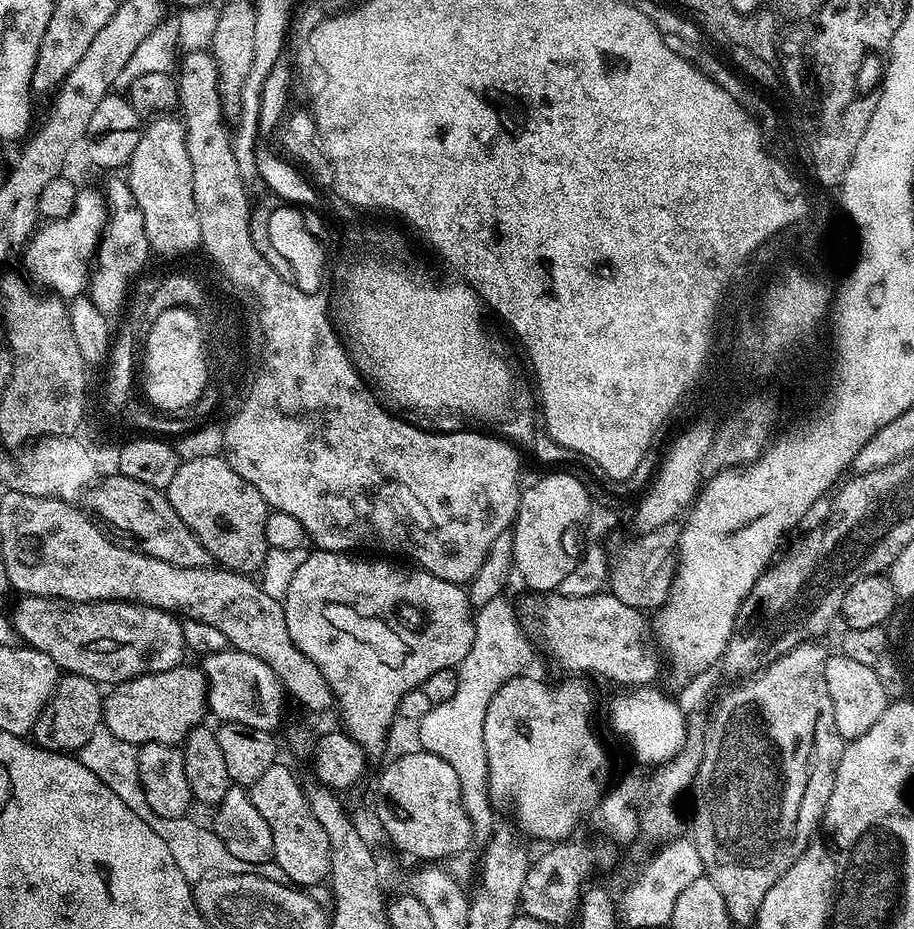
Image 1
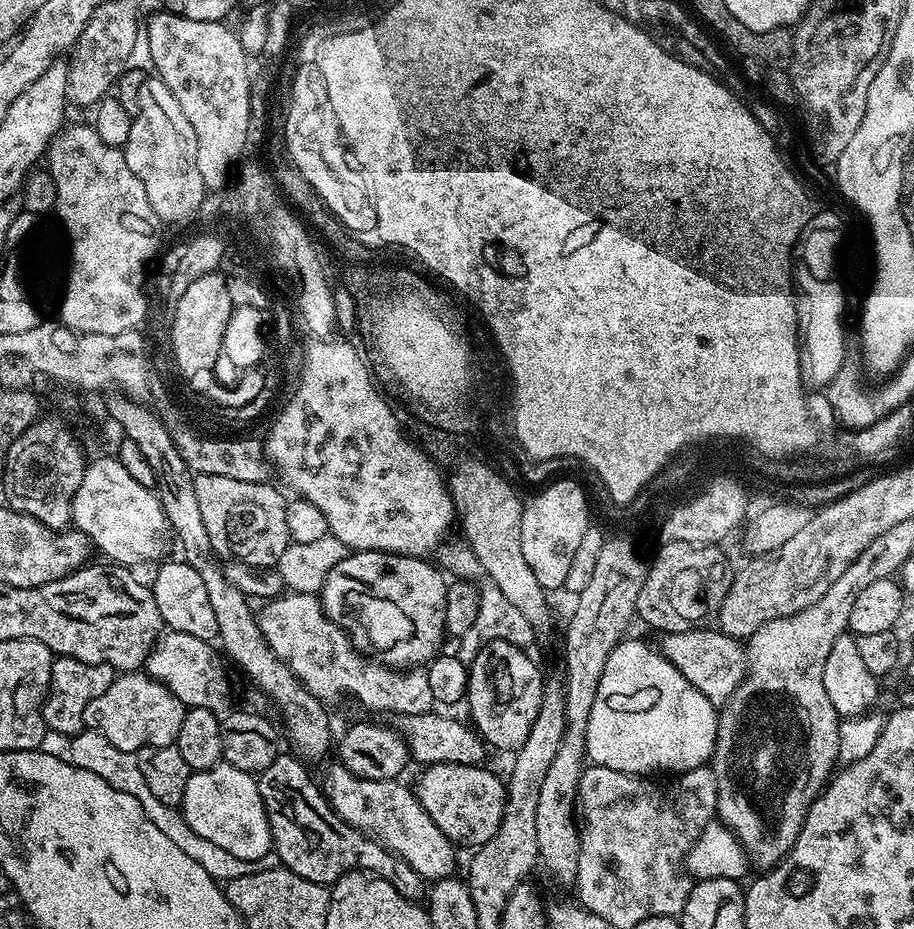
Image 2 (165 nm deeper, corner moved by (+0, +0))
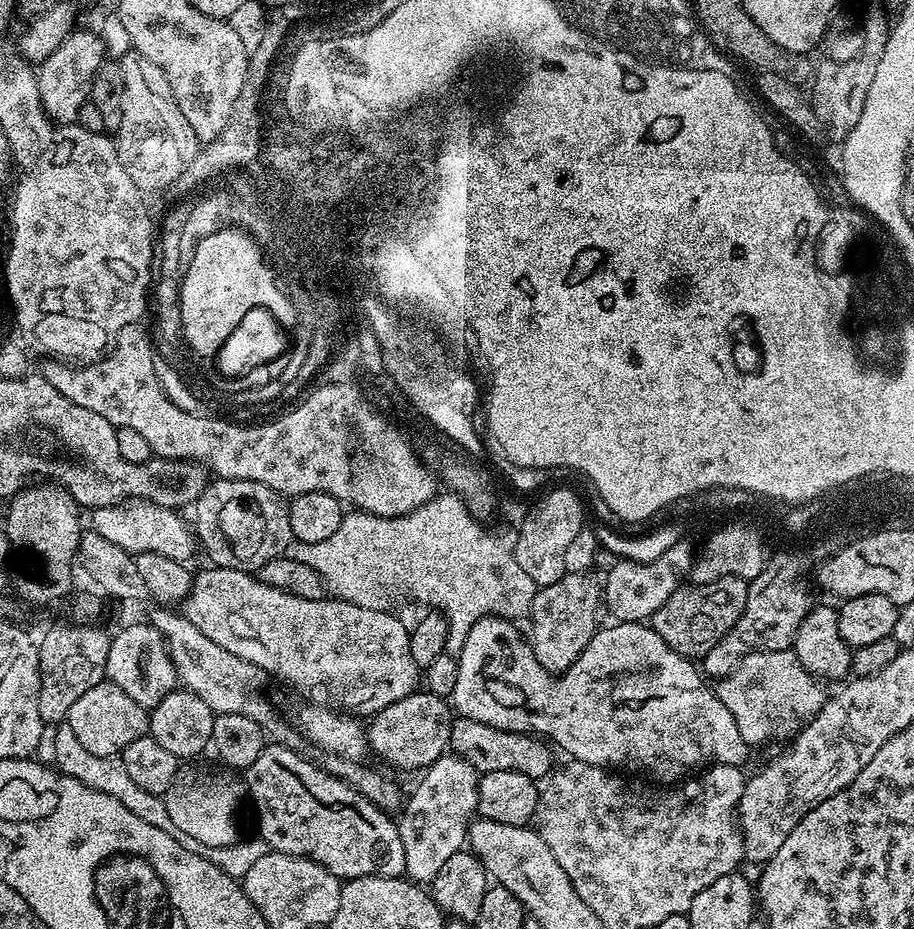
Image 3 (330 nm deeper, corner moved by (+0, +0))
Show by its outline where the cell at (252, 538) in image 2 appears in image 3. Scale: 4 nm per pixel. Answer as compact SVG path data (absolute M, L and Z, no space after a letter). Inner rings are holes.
M213 479L196 500L194 511L196 511L195 539L201 549L204 547L205 554L212 559L209 561L217 568L237 568L243 572L255 573L262 566L266 566L270 558L285 555L289 544L293 543L290 514L285 497L258 482Z

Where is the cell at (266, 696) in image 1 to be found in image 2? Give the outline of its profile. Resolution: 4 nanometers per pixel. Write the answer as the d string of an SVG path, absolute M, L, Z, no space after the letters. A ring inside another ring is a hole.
M164 630L153 640L146 657L146 672L162 686L169 688L183 702L185 709L211 708L220 710L228 696L228 680L220 669L221 657L207 640L191 634Z

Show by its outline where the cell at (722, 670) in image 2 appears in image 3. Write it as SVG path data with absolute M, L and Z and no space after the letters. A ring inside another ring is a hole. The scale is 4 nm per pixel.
M774 650L773 652L750 652L741 655L740 663L733 668L729 676L717 679L714 684L716 697L730 710L734 717L734 723L738 725L738 734L750 746L764 744L772 739L783 728L795 729L809 720L813 720L822 710L826 699L825 685L817 677L812 676L798 662L795 651L792 650Z

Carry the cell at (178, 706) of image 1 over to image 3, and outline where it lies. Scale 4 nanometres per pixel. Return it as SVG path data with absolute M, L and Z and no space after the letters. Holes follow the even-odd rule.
M102 682L86 690L86 694L82 694L82 698L70 706L66 723L70 730L74 730L74 738L78 738L78 742L82 742L90 754L120 756L124 748L134 742L134 738L142 738L148 732L148 717L146 709L134 702L126 690L118 690L118 686L111 682Z

